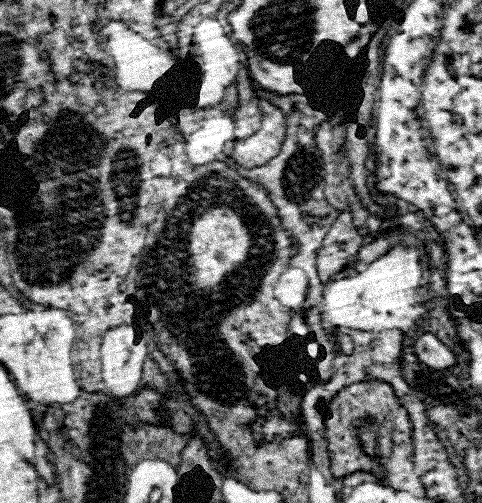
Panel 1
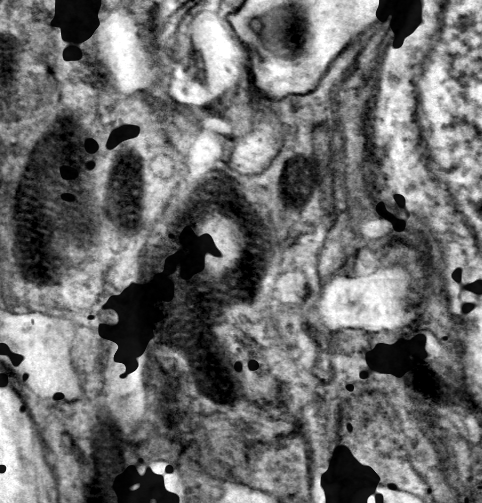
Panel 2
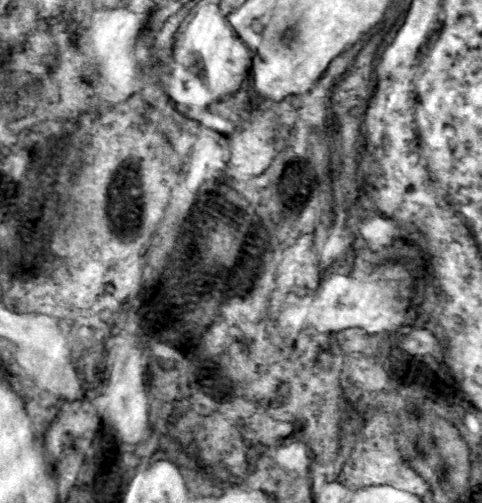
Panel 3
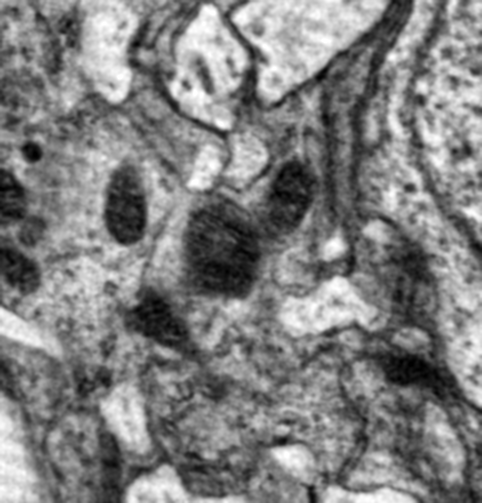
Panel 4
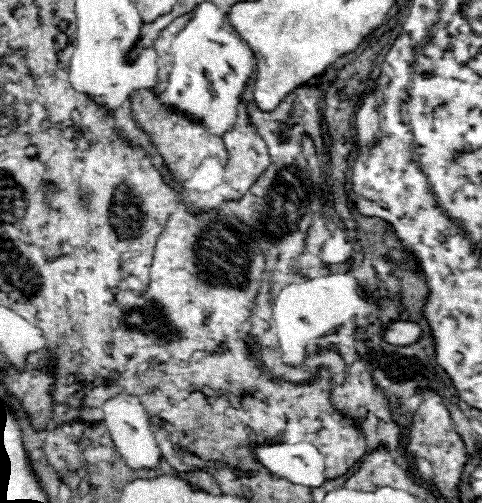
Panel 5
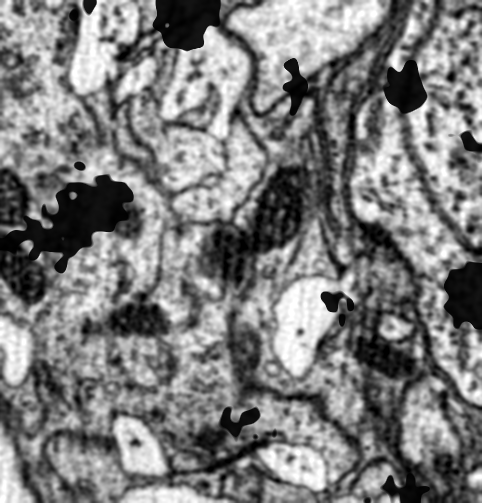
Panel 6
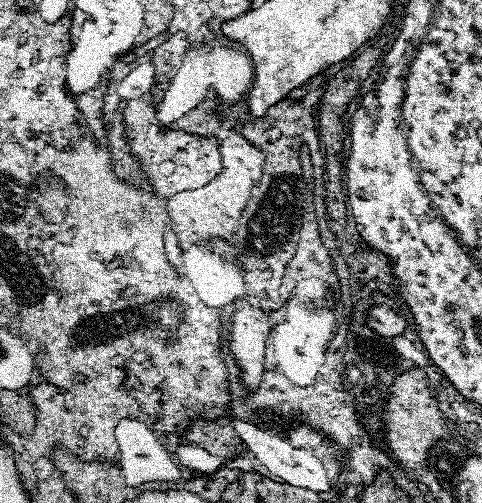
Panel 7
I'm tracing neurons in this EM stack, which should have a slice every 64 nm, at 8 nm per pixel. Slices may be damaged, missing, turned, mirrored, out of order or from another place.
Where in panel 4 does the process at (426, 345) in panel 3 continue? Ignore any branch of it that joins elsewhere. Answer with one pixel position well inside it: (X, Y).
(411, 337)

